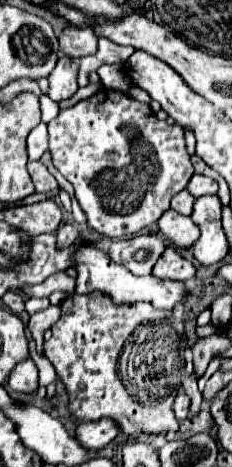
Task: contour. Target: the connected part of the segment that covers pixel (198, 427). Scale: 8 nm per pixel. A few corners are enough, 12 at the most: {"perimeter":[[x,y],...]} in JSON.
{"perimeter":[[203,407],[197,415],[187,417],[179,431],[169,431],[167,441],[185,439],[209,431],[213,417]]}

